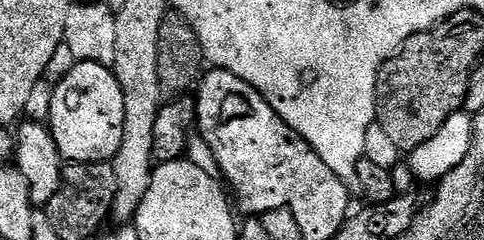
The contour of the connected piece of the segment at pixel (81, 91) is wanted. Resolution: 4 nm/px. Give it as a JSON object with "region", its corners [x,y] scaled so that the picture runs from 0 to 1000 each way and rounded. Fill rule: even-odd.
{"region":[[[159,254],[132,329],[110,354],[99,529],[130,671],[149,683],[227,675],[256,575],[256,388],[233,296],[198,254]]]}

